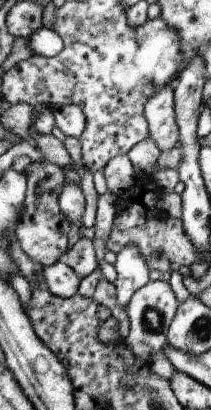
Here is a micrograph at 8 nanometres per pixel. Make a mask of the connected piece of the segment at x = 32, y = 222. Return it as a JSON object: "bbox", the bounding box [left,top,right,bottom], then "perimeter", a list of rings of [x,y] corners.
{"bbox":[17,162,73,267],"perimeter":[[[32,162],[29,167],[29,196],[26,211],[17,223],[17,234],[26,253],[46,267],[60,261],[70,249],[70,233],[73,221],[61,208],[61,195],[67,183],[66,169],[52,162]]]}

